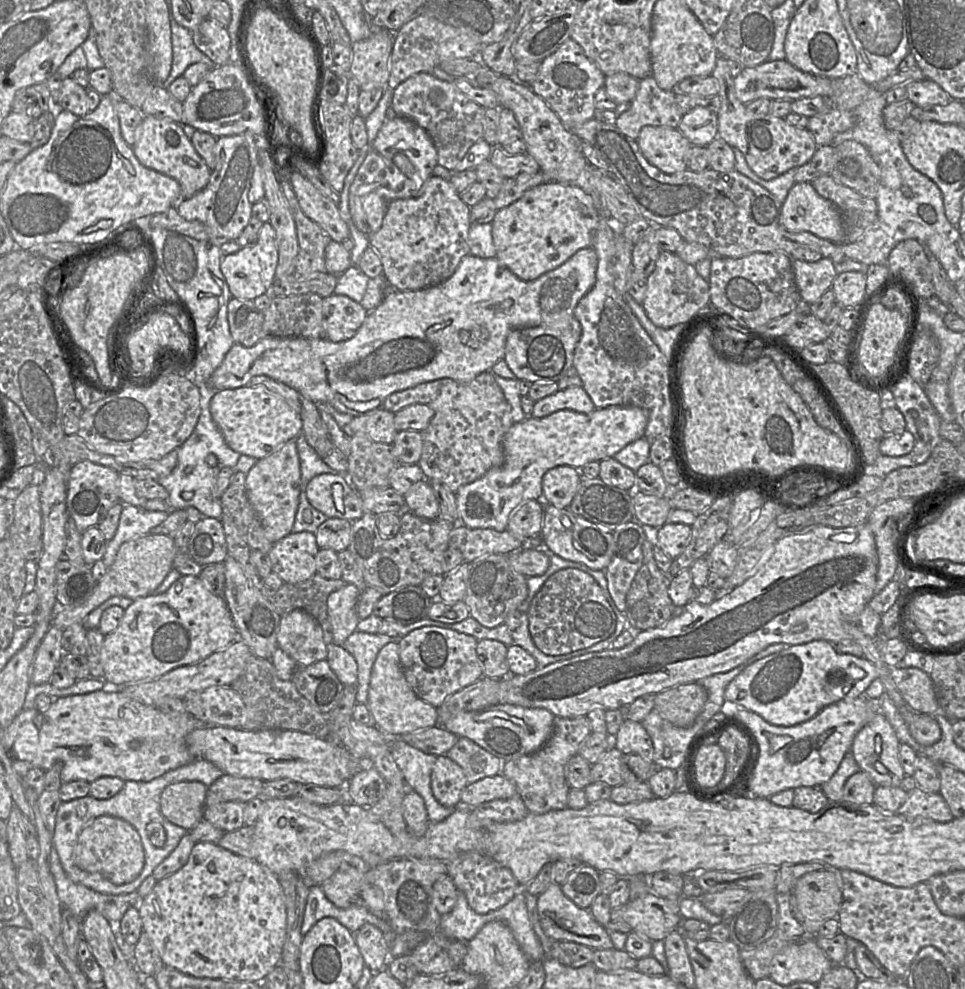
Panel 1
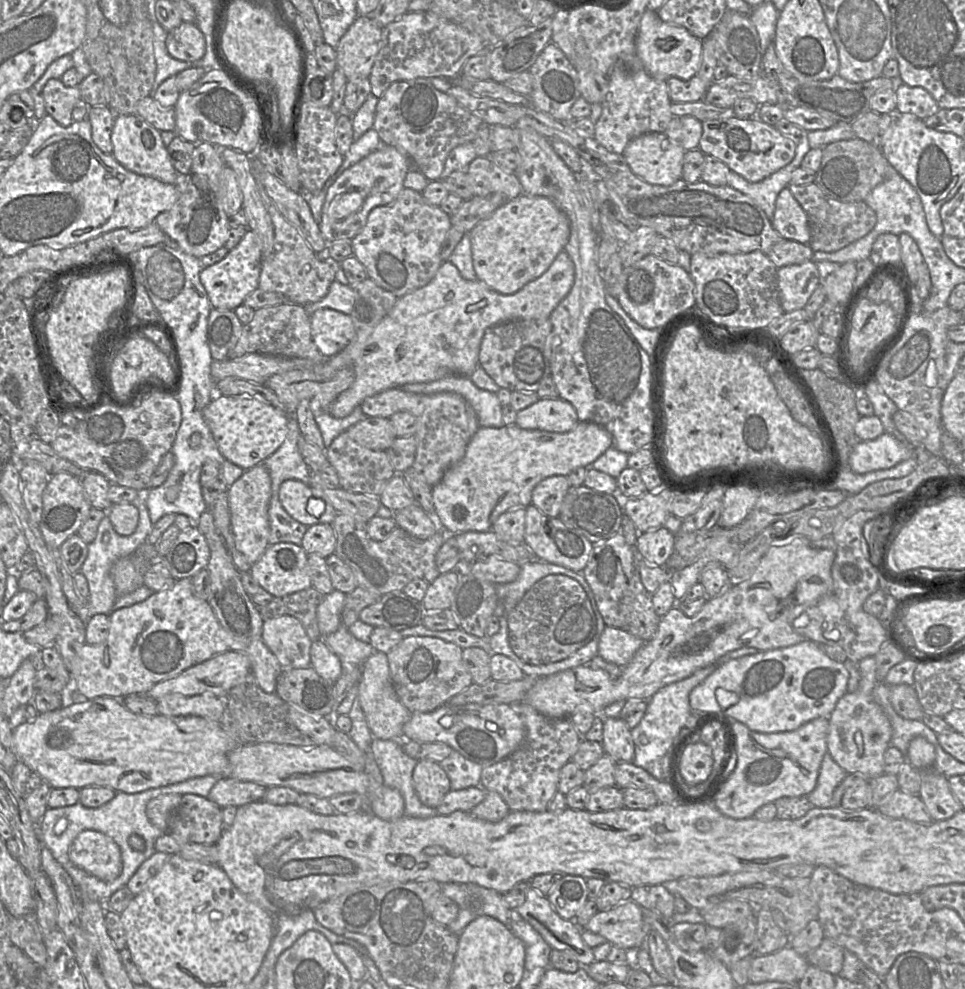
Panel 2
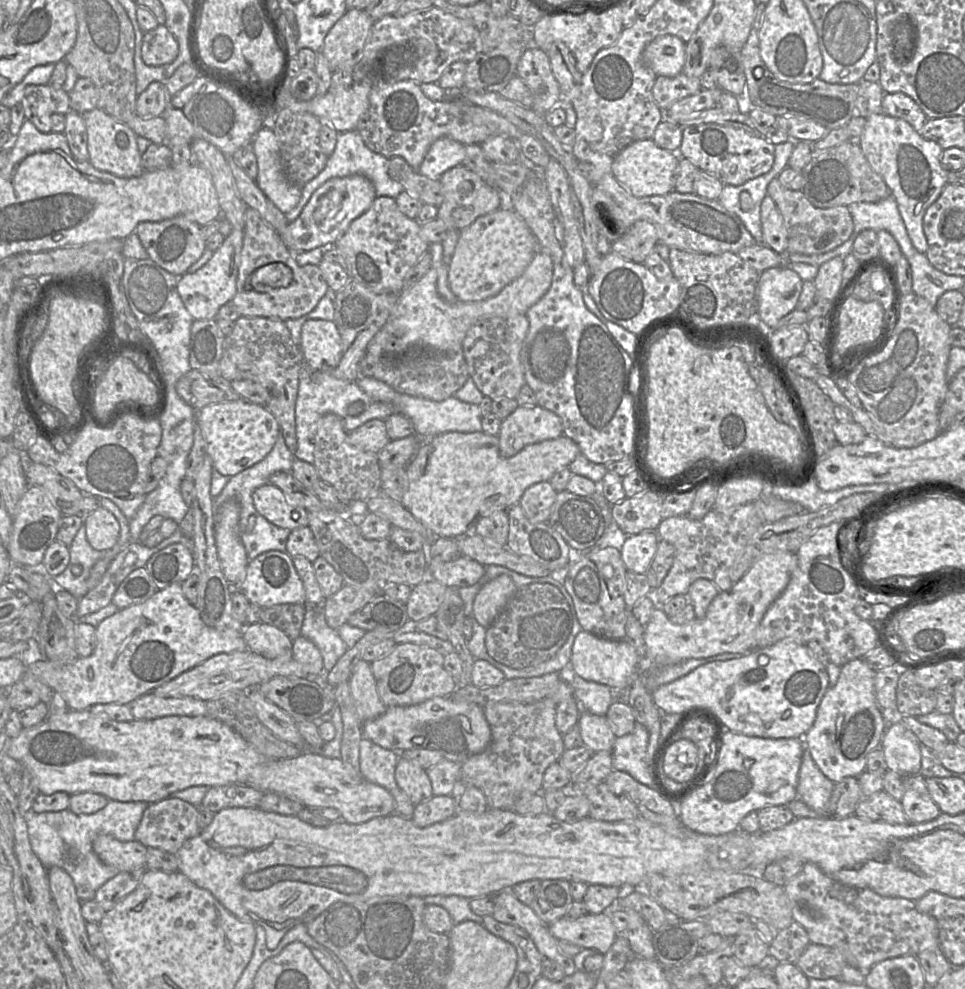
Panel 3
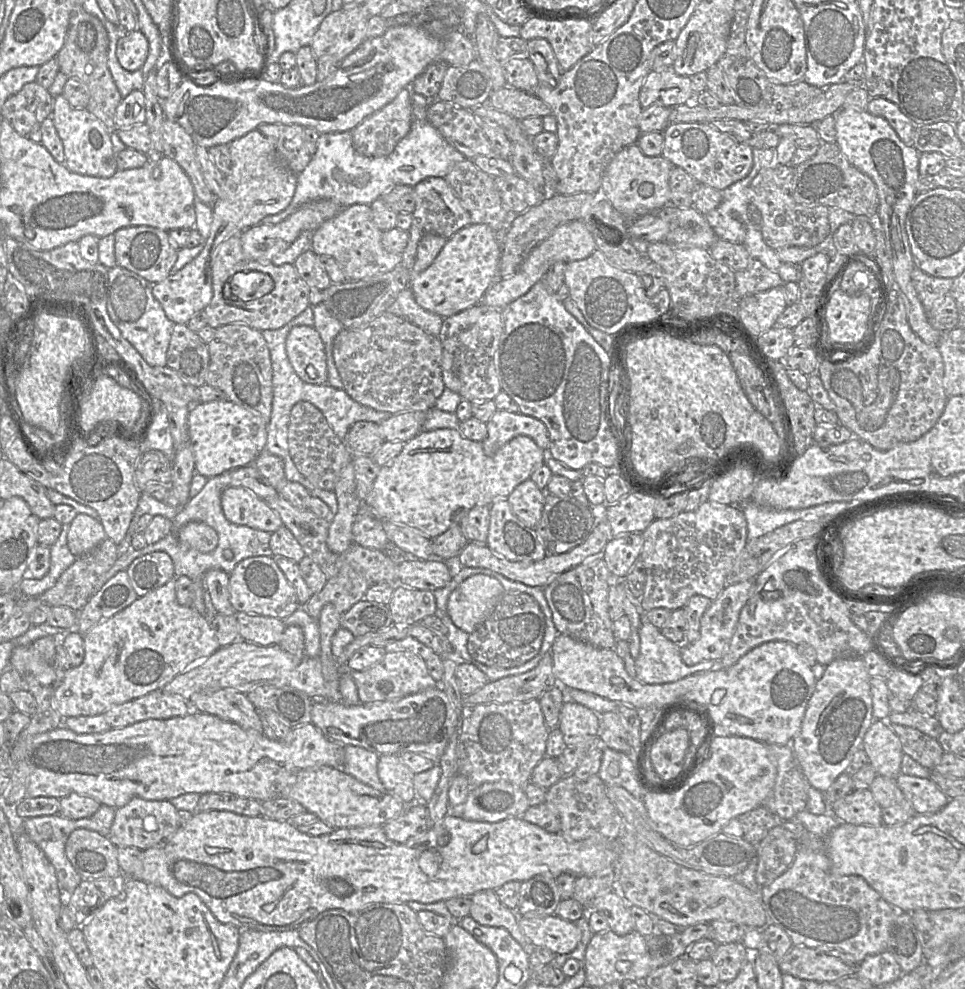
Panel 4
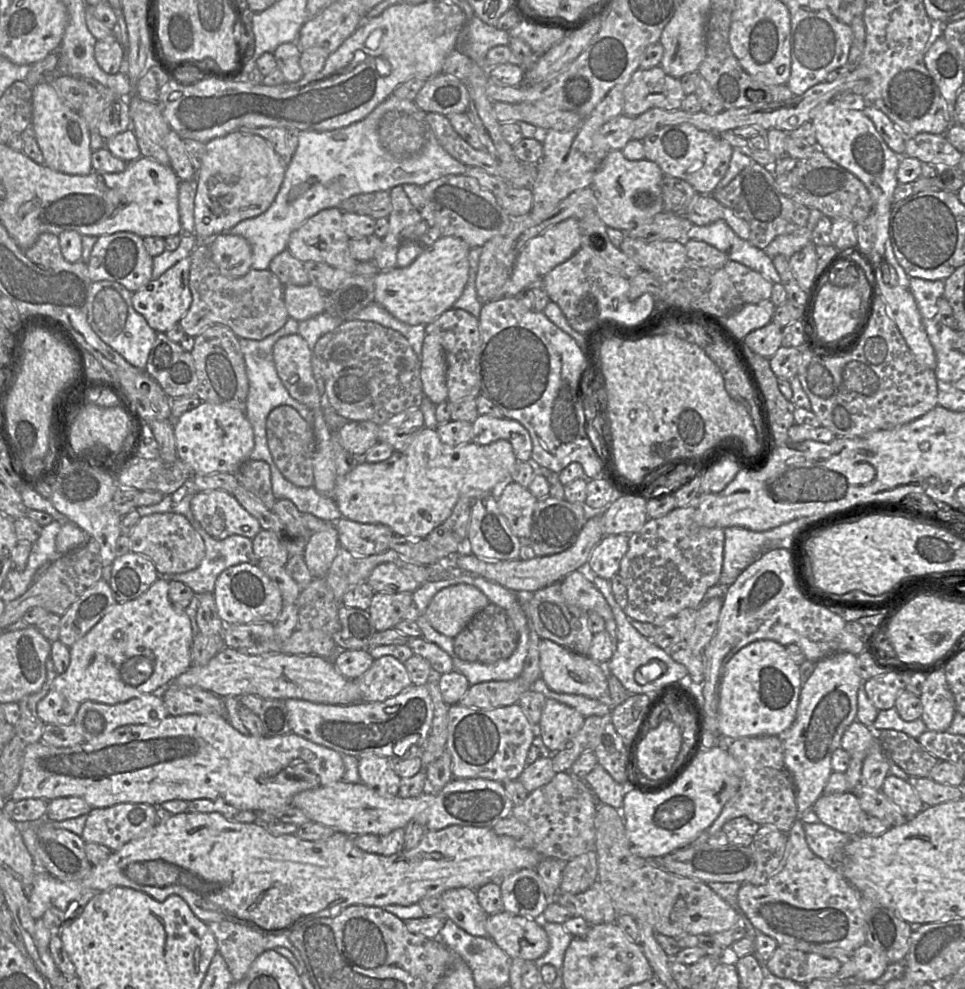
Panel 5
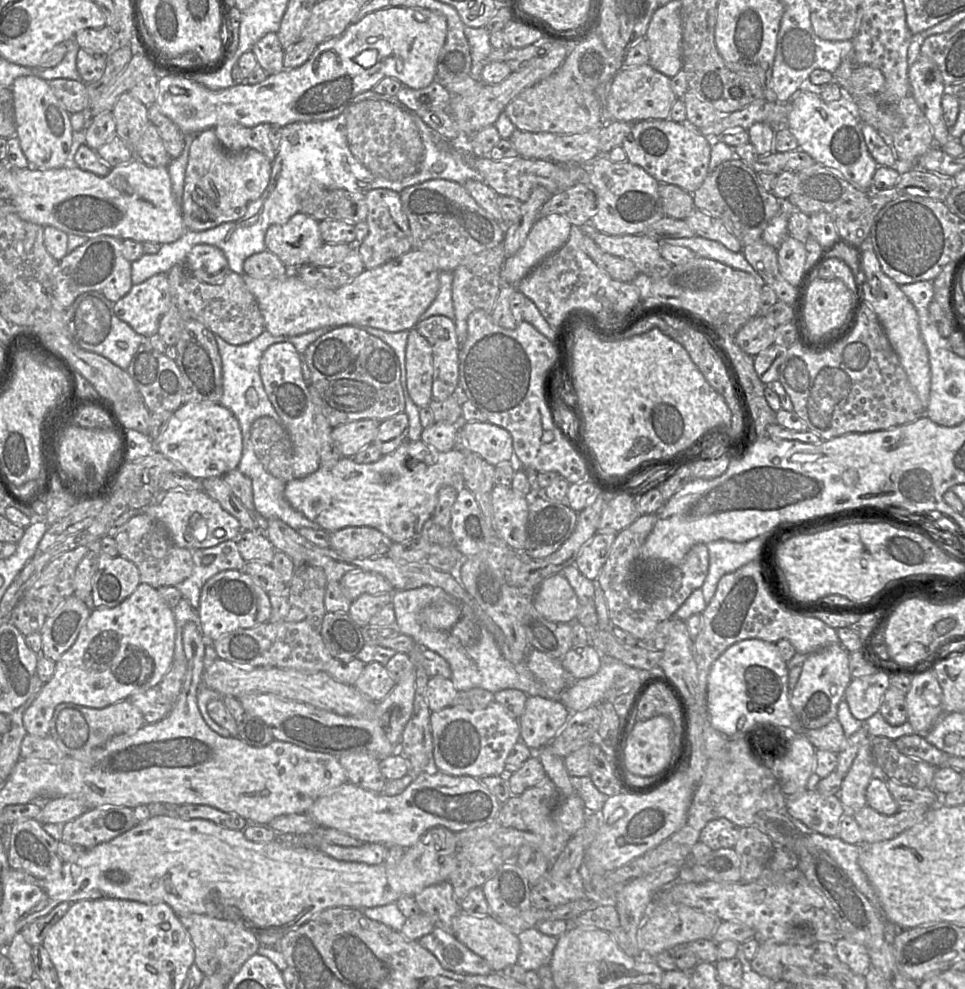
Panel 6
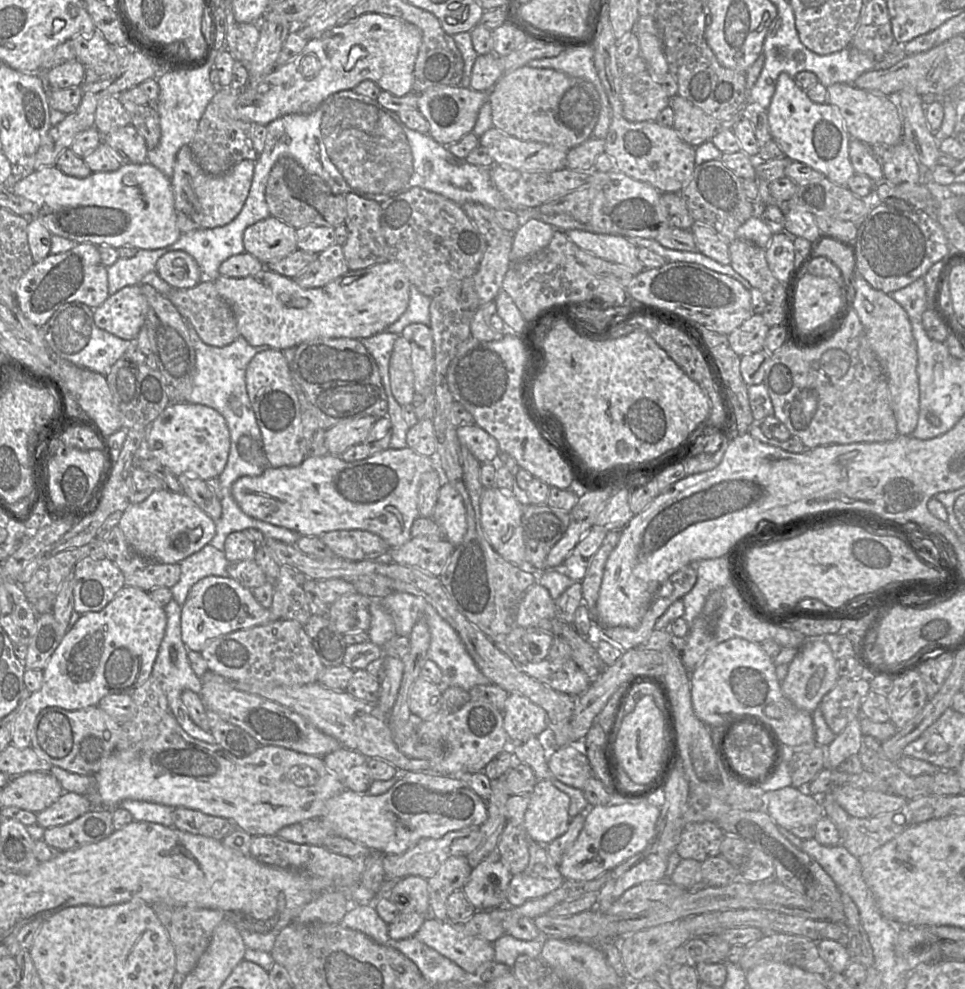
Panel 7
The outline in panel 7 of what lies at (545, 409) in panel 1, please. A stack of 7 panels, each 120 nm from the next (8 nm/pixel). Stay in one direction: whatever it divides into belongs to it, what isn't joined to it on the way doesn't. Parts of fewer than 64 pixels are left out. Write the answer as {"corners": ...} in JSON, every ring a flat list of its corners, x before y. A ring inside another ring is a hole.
{"corners":[[475,424,458,427,457,436,481,464,490,463,500,452,497,440]]}

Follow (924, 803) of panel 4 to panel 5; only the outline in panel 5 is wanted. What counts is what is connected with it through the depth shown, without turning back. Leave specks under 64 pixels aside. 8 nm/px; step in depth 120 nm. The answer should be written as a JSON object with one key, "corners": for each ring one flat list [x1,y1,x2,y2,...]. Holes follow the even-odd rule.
{"corners":[[894,775,885,778,881,790,907,818,916,816,925,807,913,786]]}

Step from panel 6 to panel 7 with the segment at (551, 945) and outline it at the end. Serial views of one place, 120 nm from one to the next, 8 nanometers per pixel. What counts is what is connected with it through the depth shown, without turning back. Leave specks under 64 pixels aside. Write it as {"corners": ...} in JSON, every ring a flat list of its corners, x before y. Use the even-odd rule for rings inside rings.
{"corners":[[504,935,493,942,494,961,512,967,521,955,540,958,543,949,543,940,519,940,513,936]]}

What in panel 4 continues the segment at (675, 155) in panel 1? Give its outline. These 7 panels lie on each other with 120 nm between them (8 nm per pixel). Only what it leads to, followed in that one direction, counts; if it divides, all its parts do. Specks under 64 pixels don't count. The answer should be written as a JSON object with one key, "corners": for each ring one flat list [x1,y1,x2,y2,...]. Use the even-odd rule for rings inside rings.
{"corners":[[635,143,621,149,603,174,601,194,628,220,636,220,670,205,669,178,675,166,662,156,649,157]]}

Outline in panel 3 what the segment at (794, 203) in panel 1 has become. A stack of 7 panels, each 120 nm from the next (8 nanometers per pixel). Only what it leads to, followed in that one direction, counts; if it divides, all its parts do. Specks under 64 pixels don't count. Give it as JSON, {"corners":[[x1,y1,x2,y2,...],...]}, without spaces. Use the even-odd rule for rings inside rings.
{"corners":[[769,195,761,203,760,216,763,243,777,253,786,255,788,230,781,212]]}

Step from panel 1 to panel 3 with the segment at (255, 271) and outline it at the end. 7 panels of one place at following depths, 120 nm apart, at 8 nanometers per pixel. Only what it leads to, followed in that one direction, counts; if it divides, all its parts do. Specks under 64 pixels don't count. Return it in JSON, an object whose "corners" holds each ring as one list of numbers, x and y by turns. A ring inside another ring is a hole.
{"corners":[[236,230,222,245,213,252,209,261,192,273,185,273,178,277,176,290,184,303,185,308,194,320,213,319,222,306,229,303,236,294,236,280,243,246,243,231]]}

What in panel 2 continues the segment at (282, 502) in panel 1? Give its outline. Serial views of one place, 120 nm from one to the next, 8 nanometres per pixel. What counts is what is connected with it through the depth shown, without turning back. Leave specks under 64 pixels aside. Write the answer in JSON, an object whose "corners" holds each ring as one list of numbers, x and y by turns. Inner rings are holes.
{"corners":[[263,463,244,471,228,489,227,498,231,515,234,549,231,558,240,573,250,570,269,546,270,533,268,509,271,499,271,477]]}

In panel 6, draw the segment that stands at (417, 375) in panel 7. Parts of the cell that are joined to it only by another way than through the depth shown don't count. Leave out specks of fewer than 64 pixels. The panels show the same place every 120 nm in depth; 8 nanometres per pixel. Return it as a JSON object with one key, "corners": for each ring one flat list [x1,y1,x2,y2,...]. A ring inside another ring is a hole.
{"corners":[[436,315,420,320,414,328,427,339,433,354,433,400,452,396,459,382,460,343,456,323,446,316]]}

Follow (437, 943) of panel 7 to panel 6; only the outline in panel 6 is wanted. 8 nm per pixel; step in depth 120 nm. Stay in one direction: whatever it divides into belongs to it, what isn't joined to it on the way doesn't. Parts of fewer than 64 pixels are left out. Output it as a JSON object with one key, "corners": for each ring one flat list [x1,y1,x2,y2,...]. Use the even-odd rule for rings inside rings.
{"corners":[[460,912,449,931,471,951,482,957,494,972,516,964,520,953,518,934,492,914,473,916]]}

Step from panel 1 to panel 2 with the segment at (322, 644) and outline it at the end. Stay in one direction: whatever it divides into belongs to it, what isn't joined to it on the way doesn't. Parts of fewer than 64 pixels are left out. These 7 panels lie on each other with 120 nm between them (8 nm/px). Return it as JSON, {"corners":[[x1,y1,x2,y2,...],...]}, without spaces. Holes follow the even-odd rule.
{"corners":[[282,615,264,620,261,640,276,656,283,669,310,666,312,640,297,618]]}

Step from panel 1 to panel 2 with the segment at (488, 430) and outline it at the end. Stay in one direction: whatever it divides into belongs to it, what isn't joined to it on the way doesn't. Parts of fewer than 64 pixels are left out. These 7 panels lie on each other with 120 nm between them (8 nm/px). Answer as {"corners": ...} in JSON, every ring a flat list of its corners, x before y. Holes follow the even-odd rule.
{"corners":[[400,386,365,398,359,407,366,417,390,418,398,411,407,411,417,417,418,428,414,434,417,437,415,459,402,475,413,493,415,503,433,520,436,519,432,490,445,472,464,456,468,443,480,428,472,406,463,396,454,392,424,395,404,391]]}

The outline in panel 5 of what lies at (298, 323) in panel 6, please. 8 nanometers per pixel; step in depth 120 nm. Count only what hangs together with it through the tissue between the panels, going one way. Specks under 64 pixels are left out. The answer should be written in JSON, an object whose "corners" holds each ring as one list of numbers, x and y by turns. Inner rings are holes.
{"corners":[[444,237,426,246,409,266,378,272,375,275,374,303,409,325,427,325,435,321,452,309,464,292,469,277,470,250,462,239],[313,284,285,285,284,301,289,317,300,322,325,311,325,292]]}

